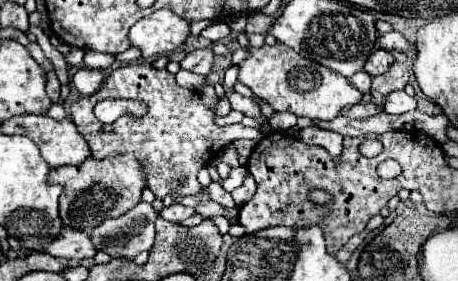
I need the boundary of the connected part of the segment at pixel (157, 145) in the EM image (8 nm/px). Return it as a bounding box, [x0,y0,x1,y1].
[70,62,262,200]

